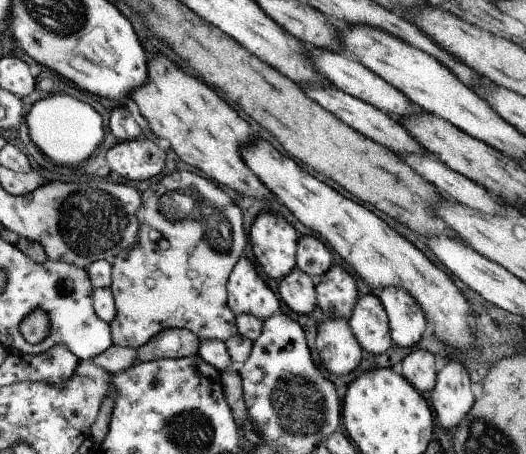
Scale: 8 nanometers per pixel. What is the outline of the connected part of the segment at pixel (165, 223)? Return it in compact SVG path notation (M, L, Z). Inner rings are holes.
M187 170L164 176L141 195L142 205L136 213L138 241L110 261L112 283L109 288L116 308L116 317L109 323L111 343L138 349L168 328L190 329L200 342L208 339L225 342L239 333L235 313L227 303L226 285L234 265L245 253L249 238L244 232L240 207L222 186Z

